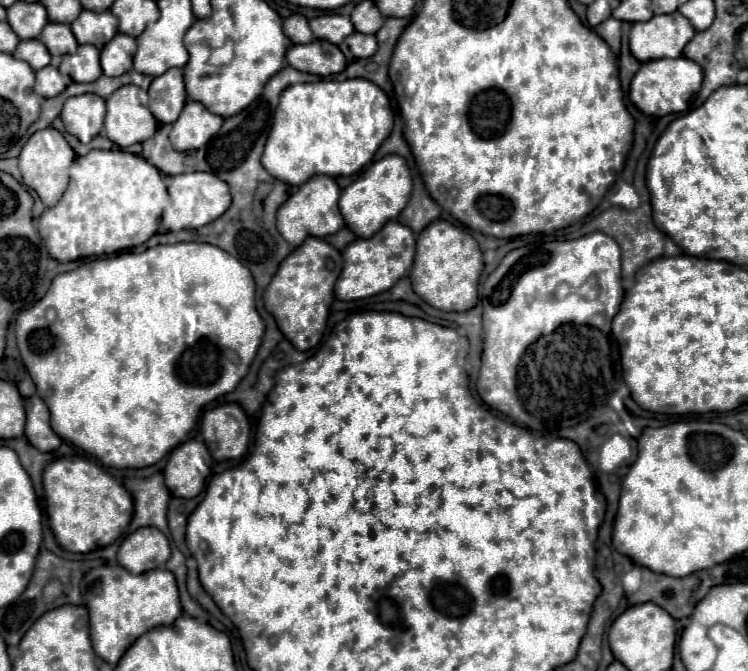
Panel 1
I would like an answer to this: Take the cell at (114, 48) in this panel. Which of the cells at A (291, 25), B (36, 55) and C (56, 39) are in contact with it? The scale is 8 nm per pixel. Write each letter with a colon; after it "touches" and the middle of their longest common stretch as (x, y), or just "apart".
A: apart
B: apart
C: apart

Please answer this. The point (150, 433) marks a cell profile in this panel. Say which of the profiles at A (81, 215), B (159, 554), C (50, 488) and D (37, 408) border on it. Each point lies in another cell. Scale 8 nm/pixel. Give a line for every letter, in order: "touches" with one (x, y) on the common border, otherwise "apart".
A: touches (115, 253)
B: apart
C: touches (95, 460)
D: touches (50, 417)

